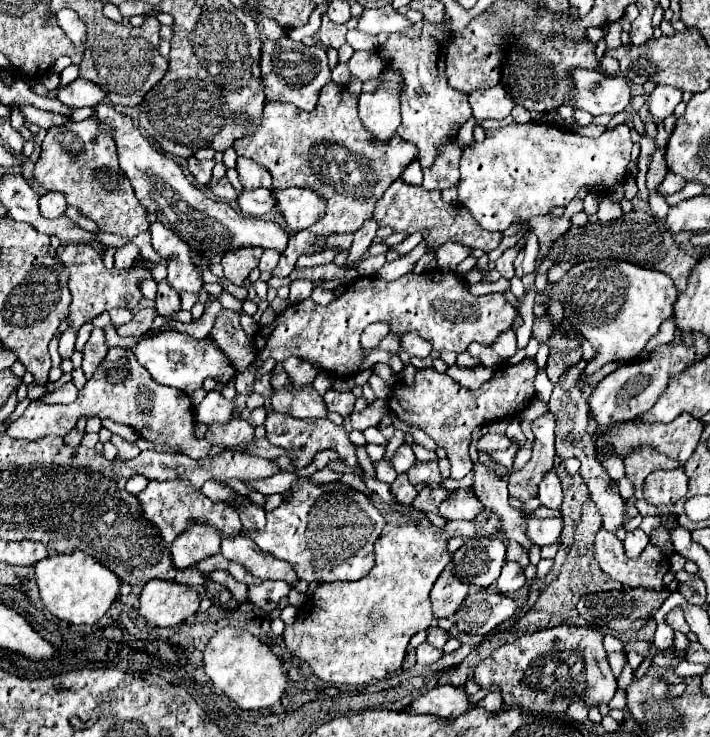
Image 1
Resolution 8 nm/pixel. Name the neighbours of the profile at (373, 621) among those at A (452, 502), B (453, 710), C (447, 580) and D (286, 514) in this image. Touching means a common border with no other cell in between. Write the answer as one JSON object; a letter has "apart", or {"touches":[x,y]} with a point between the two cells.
{"A":{"touches":[466,519]},"B":"apart","C":{"touches":[431,590]},"D":{"touches":[364,575]}}

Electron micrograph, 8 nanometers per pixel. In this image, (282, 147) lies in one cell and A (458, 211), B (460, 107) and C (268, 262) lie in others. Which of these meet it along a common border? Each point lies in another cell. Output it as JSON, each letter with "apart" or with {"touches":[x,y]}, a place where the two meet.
{"A":{"touches":[383,194]},"B":{"touches":[411,143]},"C":{"touches":[277,262]}}

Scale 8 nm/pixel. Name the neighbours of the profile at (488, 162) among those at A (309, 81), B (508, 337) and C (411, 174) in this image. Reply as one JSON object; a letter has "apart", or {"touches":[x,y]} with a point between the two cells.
{"A":"apart","B":"apart","C":"apart"}

